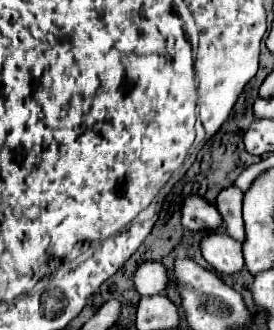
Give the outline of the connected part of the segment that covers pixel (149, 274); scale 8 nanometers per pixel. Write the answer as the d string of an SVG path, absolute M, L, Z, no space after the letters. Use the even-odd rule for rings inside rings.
M145 262L137 268L133 276L135 288L141 296L167 294L167 290L175 284L169 270L161 262Z

